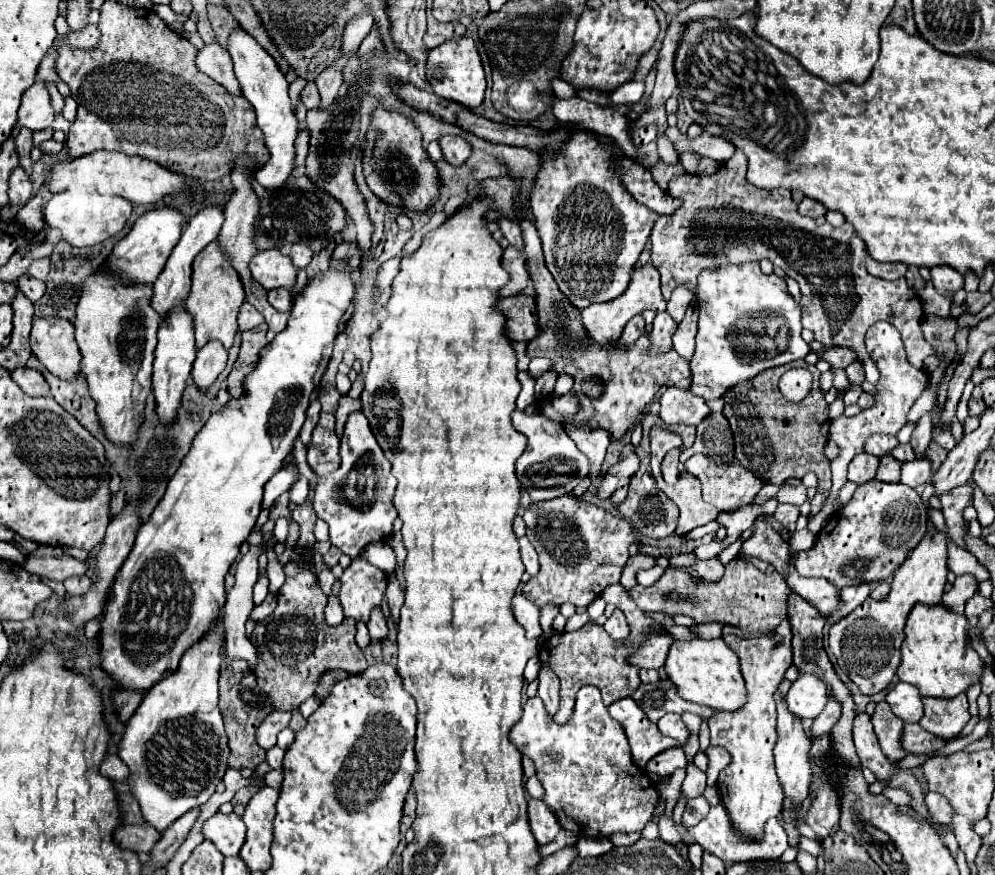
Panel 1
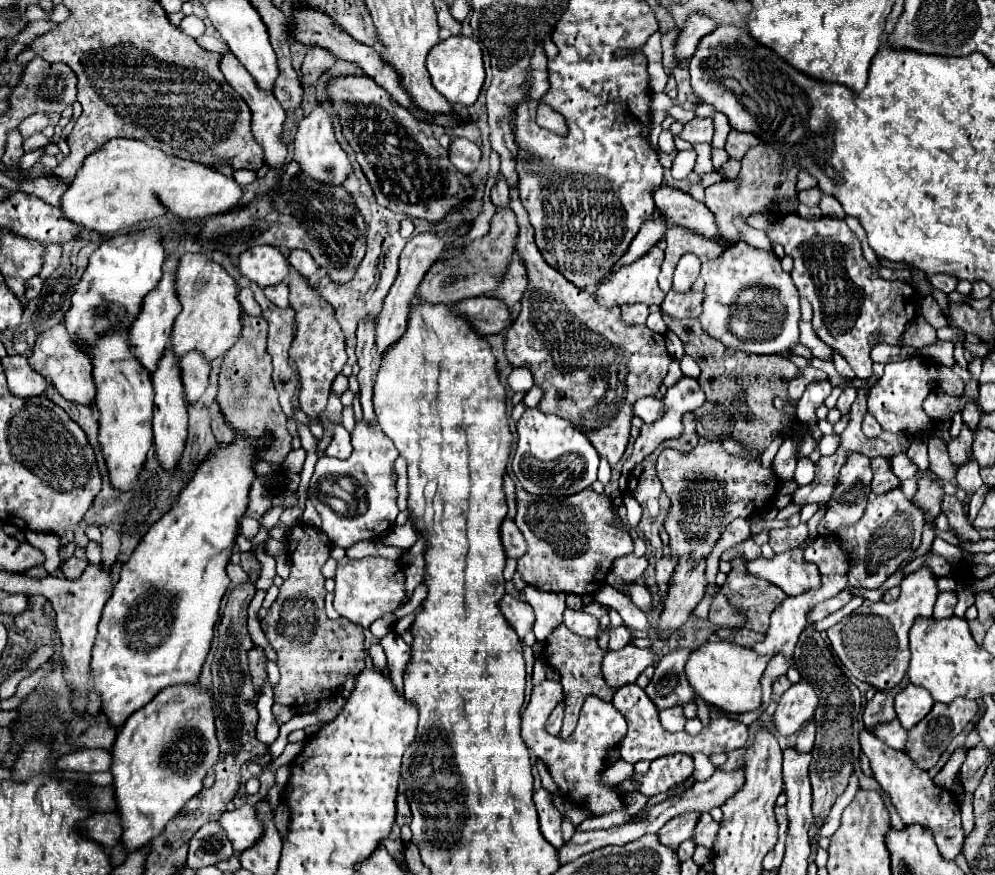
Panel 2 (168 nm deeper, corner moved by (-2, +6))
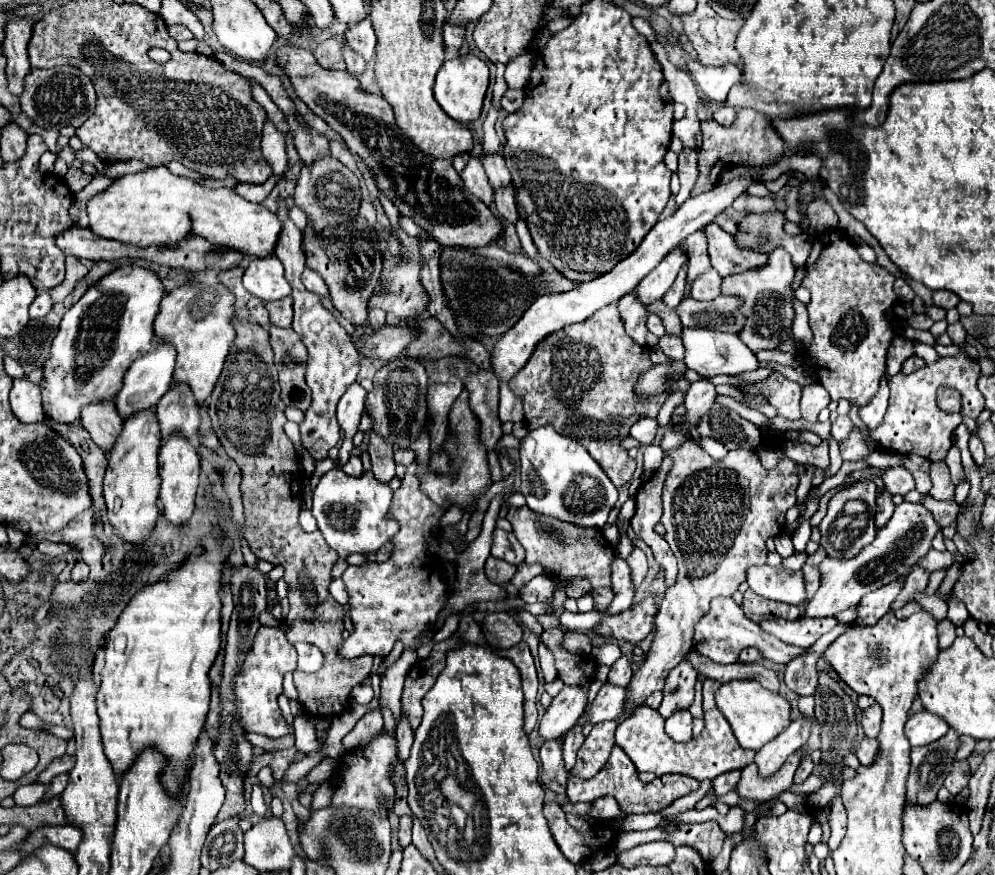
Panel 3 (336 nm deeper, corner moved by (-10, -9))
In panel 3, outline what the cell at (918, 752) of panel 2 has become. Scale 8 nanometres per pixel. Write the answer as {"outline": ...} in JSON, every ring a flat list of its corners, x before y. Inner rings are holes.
{"outline":[[948,732,940,740,928,746,916,746,910,752,910,774,908,774,908,800,914,804,930,804,936,800,944,778,952,770,954,756,960,746,958,732]]}

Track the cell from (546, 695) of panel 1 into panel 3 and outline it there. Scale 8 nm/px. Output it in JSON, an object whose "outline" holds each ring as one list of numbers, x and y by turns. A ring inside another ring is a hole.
{"outline":[[546,740,540,748,540,762,542,762,542,782,556,794,566,792,568,770,564,768,562,760,562,740]]}

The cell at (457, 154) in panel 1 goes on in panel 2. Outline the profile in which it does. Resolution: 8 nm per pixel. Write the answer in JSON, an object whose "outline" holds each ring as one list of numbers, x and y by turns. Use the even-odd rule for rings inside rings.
{"outline":[[458,137,452,141,450,149,450,161,452,165,464,173,464,175,472,175,476,169,478,169,478,163,480,163,480,147,464,137]]}

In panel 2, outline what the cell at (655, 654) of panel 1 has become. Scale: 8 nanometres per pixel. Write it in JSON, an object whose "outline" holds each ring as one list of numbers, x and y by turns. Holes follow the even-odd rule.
{"outline":[[630,643,620,651,608,651,604,655,602,677,608,681,610,689,620,689,634,683,648,665,654,665,654,651,638,649]]}

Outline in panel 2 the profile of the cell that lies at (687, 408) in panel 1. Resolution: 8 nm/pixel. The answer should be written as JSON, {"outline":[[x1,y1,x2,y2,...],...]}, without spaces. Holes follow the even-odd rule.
{"outline":[[646,397,646,399,638,399,634,403,634,415,640,417,644,423,652,423,660,417,660,413,664,411,664,405,662,405,662,399,656,399,656,397]]}

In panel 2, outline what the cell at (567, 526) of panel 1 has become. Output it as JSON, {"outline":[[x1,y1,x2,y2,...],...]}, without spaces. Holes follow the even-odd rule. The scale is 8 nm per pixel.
{"outline":[[520,489,516,491,516,505,518,505,518,513,514,523,518,525,520,533,528,543,526,553,518,559,518,571,524,577,524,581,532,587,538,587,544,591,558,591,558,593,576,593,576,595,596,593,604,585,604,579,614,559,628,555,634,549,630,535,610,525,610,521,618,517,610,509,610,499,592,489,584,489,572,497,532,495]]}

